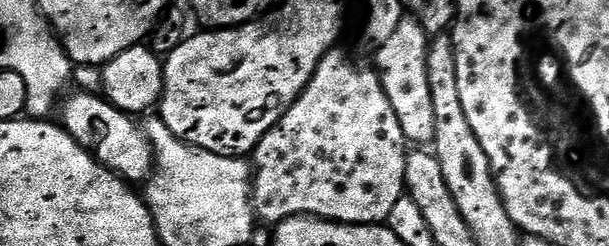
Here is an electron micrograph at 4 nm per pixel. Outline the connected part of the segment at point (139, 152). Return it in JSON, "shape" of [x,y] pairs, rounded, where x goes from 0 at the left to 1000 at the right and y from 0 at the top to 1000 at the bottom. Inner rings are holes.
{"shape":[[[133,374],[128,390],[112,390],[105,394],[97,439],[97,459],[100,455],[97,500],[102,520],[110,528],[110,545],[117,545],[117,561],[123,561],[123,577],[130,577],[130,593],[136,593],[164,667],[176,675],[192,711],[200,715],[202,728],[213,740],[243,736],[251,707],[251,598],[238,553],[236,516],[230,500],[223,504],[218,492],[223,484],[213,459],[197,455],[187,423],[181,423],[164,386],[159,394],[151,390],[146,374]]]}

